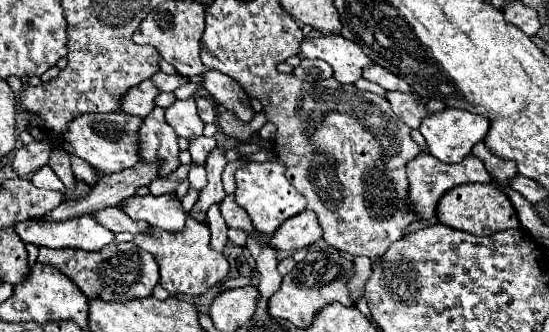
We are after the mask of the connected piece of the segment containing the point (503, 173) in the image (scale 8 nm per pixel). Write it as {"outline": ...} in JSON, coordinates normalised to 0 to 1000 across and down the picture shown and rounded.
{"outline":[[[878,428],[860,446],[860,470],[874,476],[874,482],[882,488],[885,512],[893,518],[893,530],[896,530],[900,542],[907,542],[911,554],[925,554],[925,542],[940,524],[936,488],[922,488],[922,482],[911,482],[907,470],[896,470]]]}

